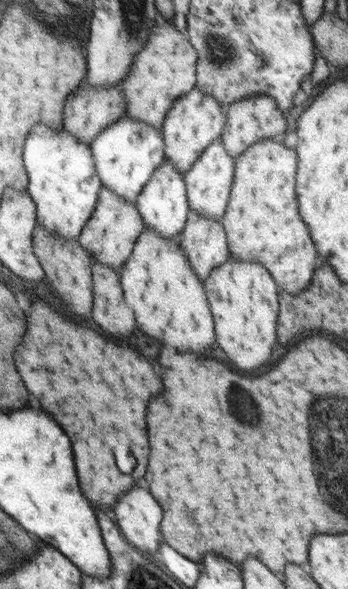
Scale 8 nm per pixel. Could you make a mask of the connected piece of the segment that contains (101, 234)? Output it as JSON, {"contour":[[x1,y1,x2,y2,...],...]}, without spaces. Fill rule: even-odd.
{"contour":[[101,185,93,211,81,228,78,241,86,250,89,250,89,253,93,254,94,260,112,270,119,271,120,265,131,253,133,244,143,228,144,222,136,204]]}

